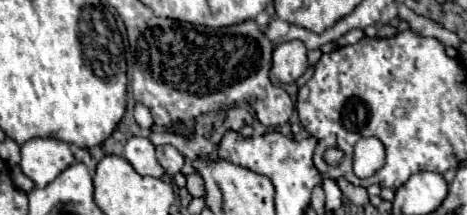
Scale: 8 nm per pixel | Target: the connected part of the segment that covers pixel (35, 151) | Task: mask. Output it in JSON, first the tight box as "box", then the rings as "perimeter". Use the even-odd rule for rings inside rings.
{"box":[20,137,74,187],"perimeter":[[[52,137],[30,139],[22,145],[20,167],[24,175],[36,183],[36,187],[44,187],[54,181],[74,161],[70,147]]]}

